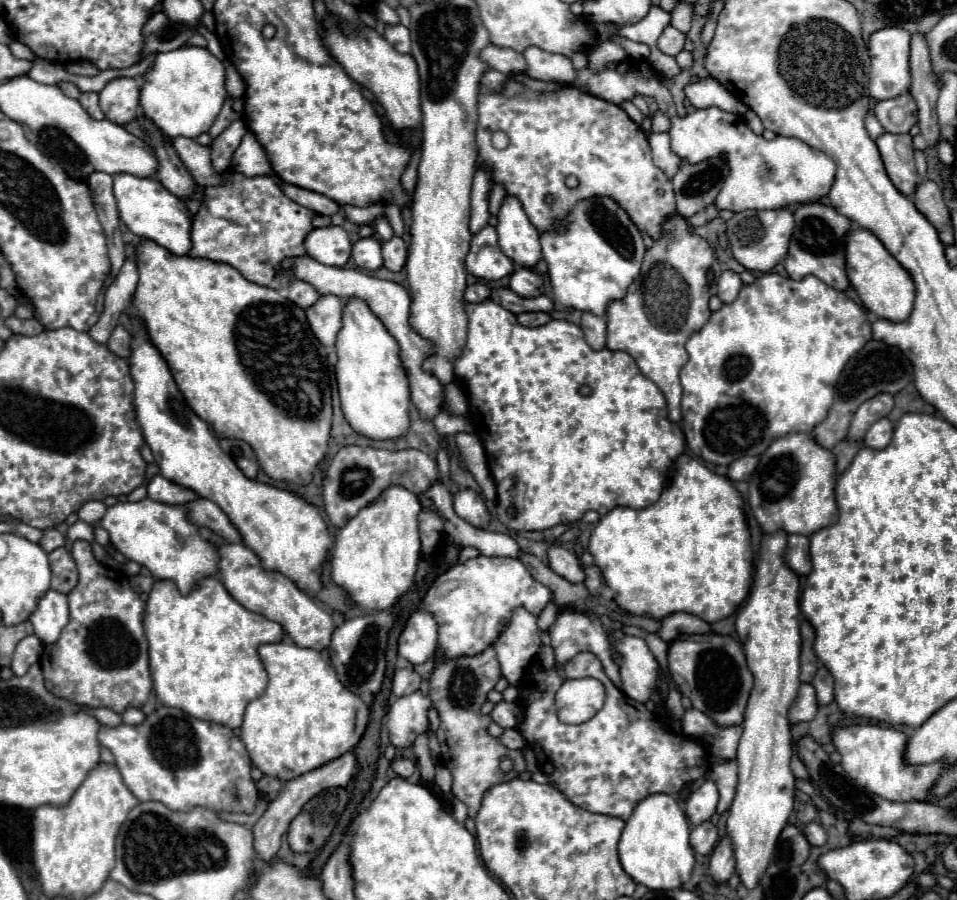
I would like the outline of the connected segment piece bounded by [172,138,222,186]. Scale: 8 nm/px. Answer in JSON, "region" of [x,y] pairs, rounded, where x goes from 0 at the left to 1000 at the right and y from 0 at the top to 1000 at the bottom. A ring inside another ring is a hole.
{"region":[[[182,153],[180,156],[182,167],[186,169],[186,176],[196,187],[196,191],[203,196],[207,207],[224,207],[232,202],[232,193],[224,191],[219,180],[219,162],[207,160],[203,153]]]}

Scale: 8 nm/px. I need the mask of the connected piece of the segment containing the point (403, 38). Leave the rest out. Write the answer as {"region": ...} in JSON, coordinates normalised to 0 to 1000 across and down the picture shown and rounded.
{"region":[[[416,27],[416,29],[403,29],[403,38],[401,42],[418,58],[418,60],[428,60],[431,51],[428,51],[428,36],[424,29]]]}

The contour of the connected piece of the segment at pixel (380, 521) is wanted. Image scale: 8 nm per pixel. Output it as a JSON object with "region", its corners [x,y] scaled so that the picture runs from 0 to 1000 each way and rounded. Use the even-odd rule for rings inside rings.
{"region":[[[410,538],[391,560],[378,564],[374,573],[353,589],[347,611],[347,644],[364,656],[372,673],[403,678],[426,658],[433,647],[439,622],[439,587],[437,573],[441,560],[433,547]]]}

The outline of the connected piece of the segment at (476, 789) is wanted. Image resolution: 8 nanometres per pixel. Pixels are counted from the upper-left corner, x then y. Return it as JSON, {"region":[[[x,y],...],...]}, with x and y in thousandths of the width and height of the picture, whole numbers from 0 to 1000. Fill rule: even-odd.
{"region":[[[510,718],[499,729],[479,729],[479,731],[466,731],[460,727],[451,749],[449,749],[449,776],[454,780],[454,787],[460,793],[460,811],[458,811],[458,824],[462,829],[460,847],[470,856],[474,871],[472,880],[479,889],[483,889],[489,896],[489,907],[495,909],[506,880],[522,869],[541,864],[548,856],[548,842],[543,833],[531,833],[520,824],[520,820],[514,820],[508,809],[514,802],[512,796],[502,793],[502,784],[508,780],[508,771],[516,764],[518,756],[522,753],[522,738],[518,731],[518,724],[514,718]],[[525,840],[533,840],[537,847],[535,858],[525,858],[522,847]]]}

